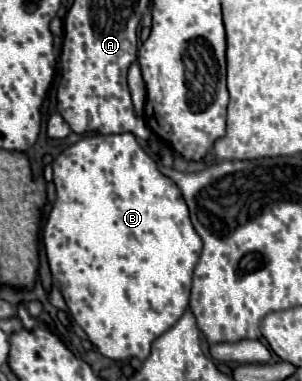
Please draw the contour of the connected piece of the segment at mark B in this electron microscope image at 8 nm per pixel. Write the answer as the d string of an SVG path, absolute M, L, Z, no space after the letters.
M131 132L81 138L55 158L53 182L57 198L43 228L43 244L53 280L73 320L103 356L111 360L145 360L151 342L187 310L193 270L203 250L181 190L157 170L157 164L141 150Z

